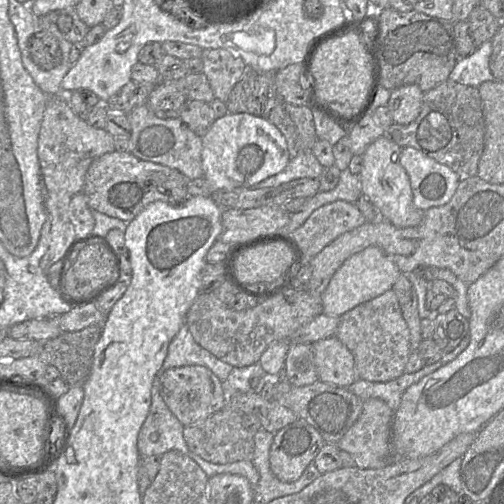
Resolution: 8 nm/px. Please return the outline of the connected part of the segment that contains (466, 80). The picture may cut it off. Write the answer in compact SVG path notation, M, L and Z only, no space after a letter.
M487 40L472 54L458 59L449 74L449 79L474 87L479 87L485 81L495 80L489 67L491 53L492 42Z

